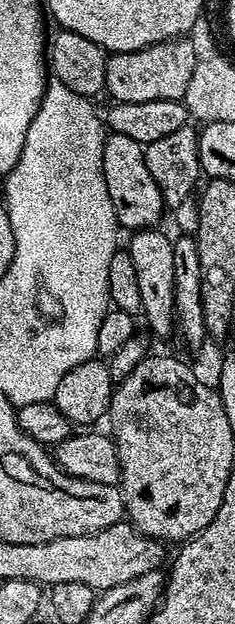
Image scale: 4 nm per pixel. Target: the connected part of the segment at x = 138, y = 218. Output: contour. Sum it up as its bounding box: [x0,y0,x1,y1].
[102,134,164,232]

